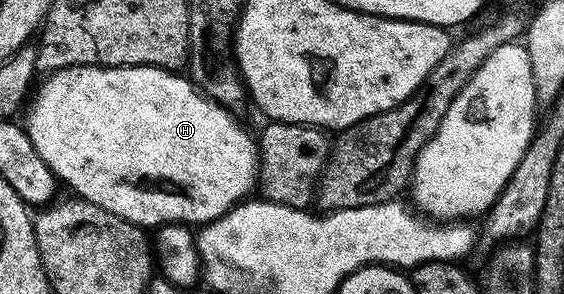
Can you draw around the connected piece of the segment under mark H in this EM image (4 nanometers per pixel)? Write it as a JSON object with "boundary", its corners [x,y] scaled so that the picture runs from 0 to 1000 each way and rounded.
{"boundary":[[[154,218],[144,231],[112,231],[101,245],[83,248],[69,276],[53,350],[48,357],[50,422],[46,446],[60,510],[82,551],[101,616],[122,626],[133,663],[145,680],[158,680],[167,701],[202,728],[232,762],[246,762],[257,782],[277,782],[289,762],[324,762],[335,769],[363,769],[376,752],[397,735],[413,704],[424,694],[441,663],[445,639],[457,626],[461,578],[461,524],[456,480],[417,408],[413,384],[395,354],[385,354],[381,340],[362,323],[332,255],[314,252],[296,231],[268,231],[266,224],[245,224],[243,231],[179,231],[167,218]]]}

